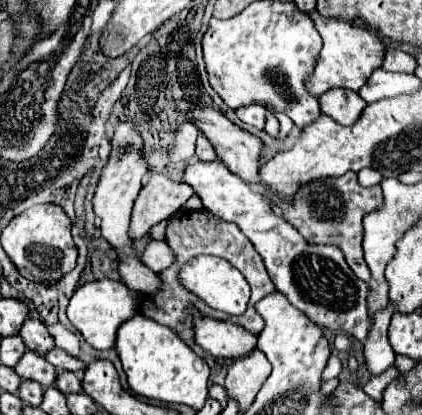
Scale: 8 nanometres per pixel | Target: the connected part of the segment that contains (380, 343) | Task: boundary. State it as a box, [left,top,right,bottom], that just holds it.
[364,303,396,375]

